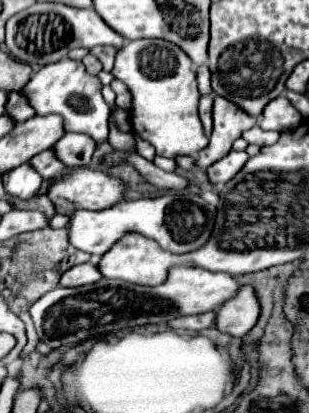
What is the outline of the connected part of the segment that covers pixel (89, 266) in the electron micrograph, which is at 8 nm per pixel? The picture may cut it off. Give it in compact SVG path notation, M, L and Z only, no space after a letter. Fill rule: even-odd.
M93 262L69 268L61 280L59 286L69 286L69 288L77 288L77 286L85 286L85 284L93 284L101 280L101 272L97 270L97 266Z

